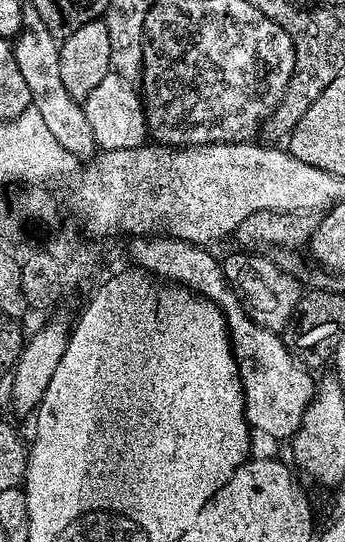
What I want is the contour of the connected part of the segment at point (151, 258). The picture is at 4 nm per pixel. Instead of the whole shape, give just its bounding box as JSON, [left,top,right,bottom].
[131,237,314,441]

